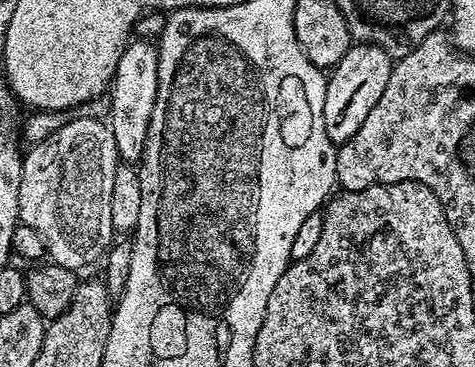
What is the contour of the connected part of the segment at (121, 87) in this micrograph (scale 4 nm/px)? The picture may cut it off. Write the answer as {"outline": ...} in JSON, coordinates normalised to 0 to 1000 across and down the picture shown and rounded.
{"outline":[[[322,112],[265,117],[253,153],[253,174],[244,174],[240,218],[227,237],[232,256],[232,322],[227,341],[244,381],[248,428],[267,450],[284,450],[297,439],[307,401],[312,338],[320,327],[320,294],[328,294],[328,251],[333,248],[333,128]]]}

